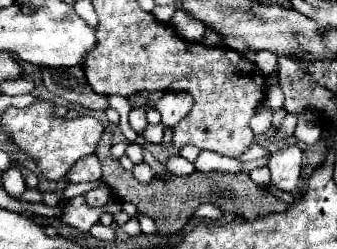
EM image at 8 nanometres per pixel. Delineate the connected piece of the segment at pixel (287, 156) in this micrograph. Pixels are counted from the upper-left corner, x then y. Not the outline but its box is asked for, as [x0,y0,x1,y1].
[267,145,301,193]

